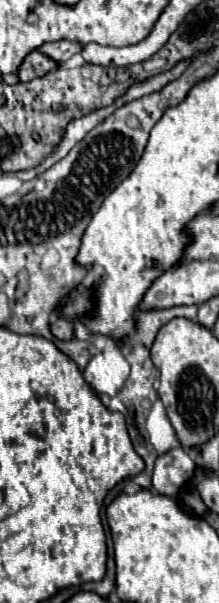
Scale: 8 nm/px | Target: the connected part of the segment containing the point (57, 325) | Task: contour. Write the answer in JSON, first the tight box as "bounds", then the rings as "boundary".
{"bounds":[50,318,74,340],"boundary":[[[58,318],[56,322],[52,322],[52,324],[50,324],[50,332],[52,332],[56,338],[60,338],[60,340],[72,340],[72,336],[74,336],[72,324],[70,324],[68,320],[64,320],[64,318]]]}

